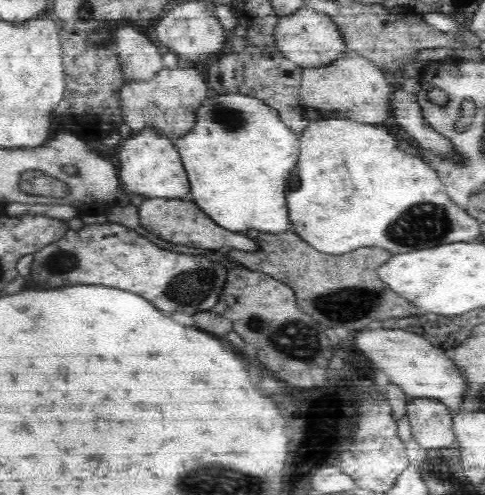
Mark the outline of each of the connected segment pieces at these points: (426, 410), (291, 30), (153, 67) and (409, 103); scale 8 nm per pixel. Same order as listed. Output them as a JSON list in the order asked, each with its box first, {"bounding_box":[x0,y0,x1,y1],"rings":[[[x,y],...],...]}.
[{"bounding_box":[406,398,458,449],"rings":[[[413,398],[406,406],[411,422],[411,436],[424,449],[458,447],[453,431],[453,415],[437,398]]]},{"bounding_box":[274,7,347,68],"rings":[[[302,7],[294,12],[278,16],[278,23],[274,26],[274,45],[280,54],[288,60],[305,68],[312,68],[342,56],[347,52],[341,34],[332,19],[324,13],[316,12],[313,8]]]},{"bounding_box":[115,27,165,80],"rings":[[[122,27],[117,30],[115,44],[125,78],[148,80],[165,67],[162,61],[164,54],[136,28]]]},{"bounding_box":[389,87,452,154],"rings":[[[402,87],[390,96],[389,103],[394,110],[396,122],[412,137],[417,144],[440,154],[448,154],[452,150],[450,139],[439,135],[426,122],[422,114],[422,106],[417,101],[417,95],[406,92]]]}]

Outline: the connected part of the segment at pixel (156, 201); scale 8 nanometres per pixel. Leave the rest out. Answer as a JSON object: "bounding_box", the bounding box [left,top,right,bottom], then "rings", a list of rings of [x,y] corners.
{"bounding_box":[135,196,256,251],"rings":[[[146,196],[135,210],[137,224],[146,228],[150,234],[156,234],[168,242],[217,251],[230,248],[256,250],[256,243],[244,232],[234,232],[220,226],[195,200],[184,200],[183,196]]]}

